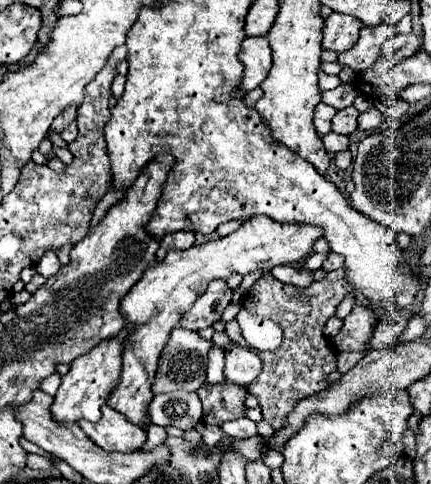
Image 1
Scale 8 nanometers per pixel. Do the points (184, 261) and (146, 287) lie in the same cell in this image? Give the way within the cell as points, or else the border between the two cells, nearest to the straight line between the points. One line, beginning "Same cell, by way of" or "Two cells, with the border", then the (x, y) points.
Same cell, by way of (161, 286)

